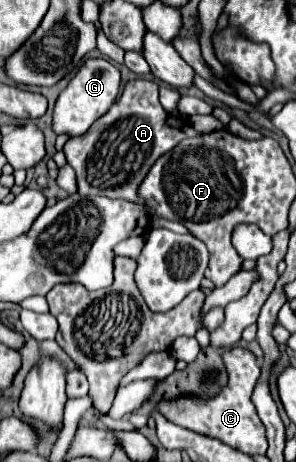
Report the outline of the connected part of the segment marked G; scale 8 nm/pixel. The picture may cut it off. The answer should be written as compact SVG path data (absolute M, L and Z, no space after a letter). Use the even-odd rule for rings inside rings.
M90 58L86 60L76 76L70 80L68 88L58 96L54 104L54 114L52 114L52 130L56 134L68 134L70 138L86 134L86 130L108 112L108 108L114 104L118 96L118 86L120 86L120 72L114 64L110 64L104 58Z

